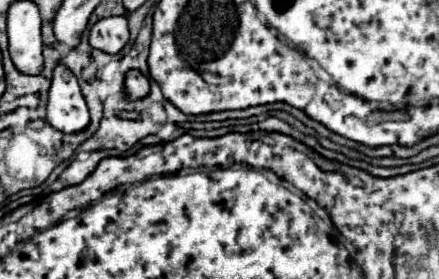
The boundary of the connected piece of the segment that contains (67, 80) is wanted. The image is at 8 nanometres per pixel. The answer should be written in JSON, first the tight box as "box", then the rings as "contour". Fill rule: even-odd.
{"box":[47,65,89,133],"contour":[[[57,65],[49,89],[47,123],[63,133],[79,133],[89,125],[89,121],[89,109],[81,95],[77,77],[65,65]]]}

